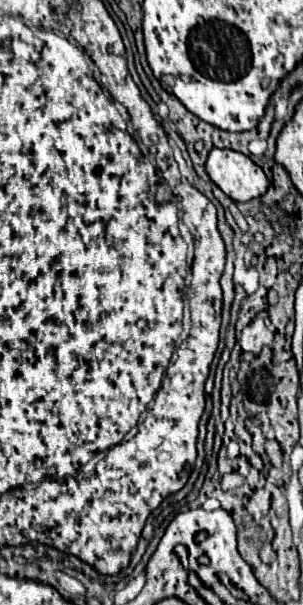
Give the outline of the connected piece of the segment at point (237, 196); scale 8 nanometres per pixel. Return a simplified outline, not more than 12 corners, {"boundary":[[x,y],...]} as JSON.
{"boundary":[[213,148],[205,170],[235,202],[267,192],[265,172],[241,152]]}

